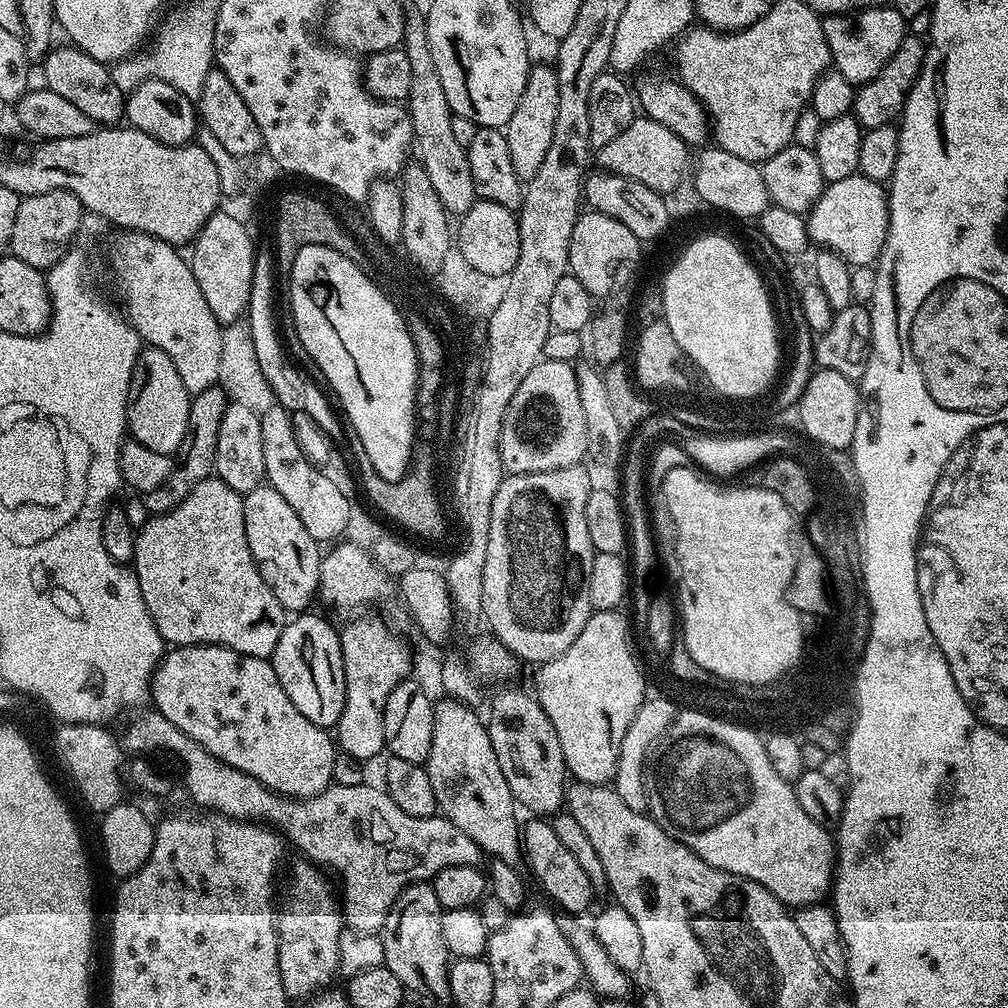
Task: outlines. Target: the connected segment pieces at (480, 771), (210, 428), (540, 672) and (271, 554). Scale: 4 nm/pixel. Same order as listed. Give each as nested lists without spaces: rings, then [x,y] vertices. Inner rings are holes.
[[[451,698],[443,699],[433,705],[434,731],[430,754],[424,763],[430,786],[434,787],[437,807],[468,834],[485,855],[517,867],[523,857],[522,830],[516,818],[518,808],[498,767],[487,725],[478,718],[473,707]]]
[[[213,386],[195,393],[191,397],[192,405],[186,422],[186,434],[182,438],[182,446],[174,460],[170,478],[158,490],[143,493],[149,513],[169,512],[198,482],[209,479],[214,472],[214,450],[218,450],[218,426],[222,426],[222,414],[226,414],[226,406],[230,403],[227,394],[219,386]]]
[[[620,610],[593,611],[586,626],[582,626],[582,634],[574,638],[570,650],[558,654],[558,658],[535,669],[535,698],[542,710],[546,710],[546,718],[554,722],[554,734],[558,734],[558,743],[562,745],[568,771],[581,784],[611,785],[615,781],[622,738],[626,738],[627,727],[646,699],[644,676],[640,673],[640,664],[636,661],[635,654],[632,653],[632,644],[628,641],[628,620],[622,613]]]
[[[261,486],[243,493],[246,542],[250,542],[250,554],[256,560],[260,576],[274,590],[285,613],[300,614],[317,599],[320,590],[321,545],[310,538],[306,526],[294,509],[278,494],[278,490]]]

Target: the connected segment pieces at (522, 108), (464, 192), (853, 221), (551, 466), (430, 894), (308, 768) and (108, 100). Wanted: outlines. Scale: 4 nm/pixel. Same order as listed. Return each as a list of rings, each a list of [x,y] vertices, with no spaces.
[[[533,63],[528,70],[526,78],[526,90],[522,90],[522,98],[514,110],[506,129],[508,145],[510,146],[510,158],[514,162],[514,170],[522,182],[527,182],[538,174],[538,166],[546,159],[546,150],[550,150],[550,138],[554,138],[554,118],[558,114],[558,78],[555,67],[551,63]]]
[[[409,11],[404,18],[404,39],[402,47],[406,58],[410,58],[410,94],[406,101],[406,107],[410,114],[412,123],[412,139],[414,141],[414,152],[418,157],[418,163],[424,167],[430,178],[430,183],[442,198],[442,206],[448,211],[449,217],[459,218],[470,210],[472,203],[478,199],[474,190],[474,178],[470,175],[470,164],[468,153],[454,139],[454,130],[450,127],[453,118],[450,102],[446,102],[446,90],[442,90],[442,78],[438,78],[438,66],[434,66],[434,54],[430,54],[430,38],[428,37],[428,26],[423,15]]]
[[[859,174],[828,184],[818,202],[806,213],[808,238],[821,249],[836,252],[849,264],[875,265],[888,233],[888,193],[879,180]]]
[[[541,359],[539,364],[522,378],[522,386],[514,390],[510,406],[502,418],[502,434],[498,434],[498,454],[505,473],[534,474],[542,470],[562,470],[571,464],[580,464],[586,456],[586,422],[582,419],[582,398],[578,398],[576,370],[572,364]]]
[[[420,881],[409,884],[392,903],[380,937],[383,942],[383,967],[390,970],[409,993],[415,991],[446,1002],[451,999],[448,968],[452,955],[443,940],[443,913],[431,883]]]
[[[189,644],[165,651],[160,665],[152,675],[151,703],[178,730],[190,734],[214,758],[258,778],[271,792],[282,796],[317,796],[333,783],[332,771],[338,755],[338,745],[333,733],[326,728],[314,726],[310,718],[300,713],[298,706],[290,702],[271,659],[262,656],[244,656],[217,644]]]
[[[53,47],[44,57],[43,87],[54,94],[62,94],[62,98],[68,99],[73,106],[78,106],[78,110],[82,110],[82,114],[86,114],[86,118],[90,118],[98,126],[119,125],[125,119],[126,94],[114,82],[109,65],[90,58],[90,54],[86,54],[81,48],[67,47]]]

